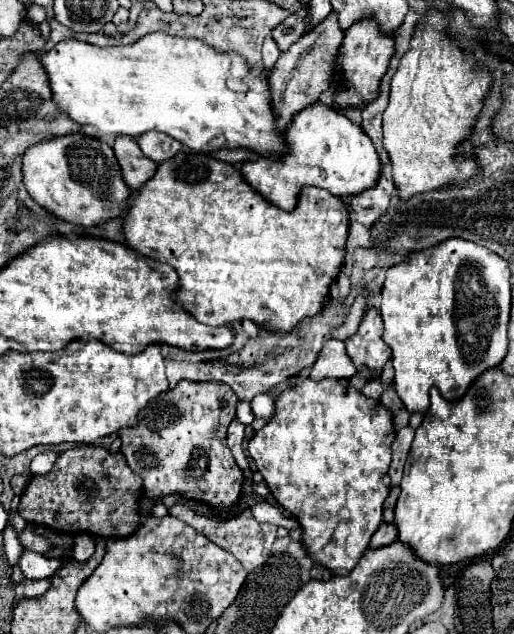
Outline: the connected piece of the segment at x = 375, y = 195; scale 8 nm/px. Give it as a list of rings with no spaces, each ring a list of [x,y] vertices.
[[[379,174],[373,188],[367,188],[367,190],[351,196],[351,206],[357,214],[357,222],[361,222],[369,228],[377,220],[377,216],[381,216],[381,212],[385,212],[385,208],[389,208],[393,190],[395,190],[395,186],[389,184],[383,174]]]

